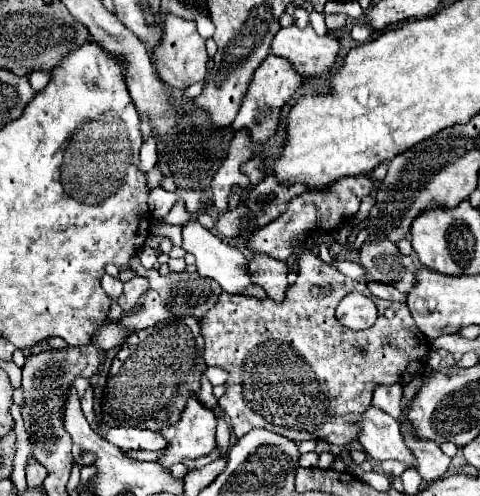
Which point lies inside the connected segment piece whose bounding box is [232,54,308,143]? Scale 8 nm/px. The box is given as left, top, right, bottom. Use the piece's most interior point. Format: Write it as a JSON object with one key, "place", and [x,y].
{"place":[275,82]}

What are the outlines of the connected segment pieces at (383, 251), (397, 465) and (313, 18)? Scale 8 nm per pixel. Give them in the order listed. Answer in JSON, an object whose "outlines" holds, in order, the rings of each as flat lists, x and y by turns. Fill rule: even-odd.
{"outlines":[[[382,240,362,246,360,250,360,264,364,266,366,274,376,282,390,284,400,292,408,294,414,286,418,264,414,256,402,256,396,244]],[[386,460,386,462,382,462,382,470,386,476,400,476,406,470,406,466,398,460]],[[316,11,309,14,310,23,313,25,314,30,319,36,327,34,327,27,325,24,324,13,318,13]]]}

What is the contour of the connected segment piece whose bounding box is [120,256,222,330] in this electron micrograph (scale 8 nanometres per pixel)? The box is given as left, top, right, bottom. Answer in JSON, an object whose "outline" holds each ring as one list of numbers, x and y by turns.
{"outline":[[134,256,130,260,130,268,139,276,150,278,150,290,146,292,142,306,134,312,128,312,120,318,120,322,128,328,148,328,148,326,156,326,162,320,172,320,178,316,194,316,194,318,202,318,212,304,218,300,222,288,218,288,218,284,214,284,214,280,210,278,202,278,198,274,190,274,190,272,168,272,168,274,160,274,158,268,146,269,142,266,139,258]]}

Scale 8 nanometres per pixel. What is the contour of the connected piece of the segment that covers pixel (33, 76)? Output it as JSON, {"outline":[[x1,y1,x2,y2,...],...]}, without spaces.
{"outline":[[34,71,30,74,30,84,34,88,34,92,40,92,44,86,48,86,50,82,50,73,44,71]]}

